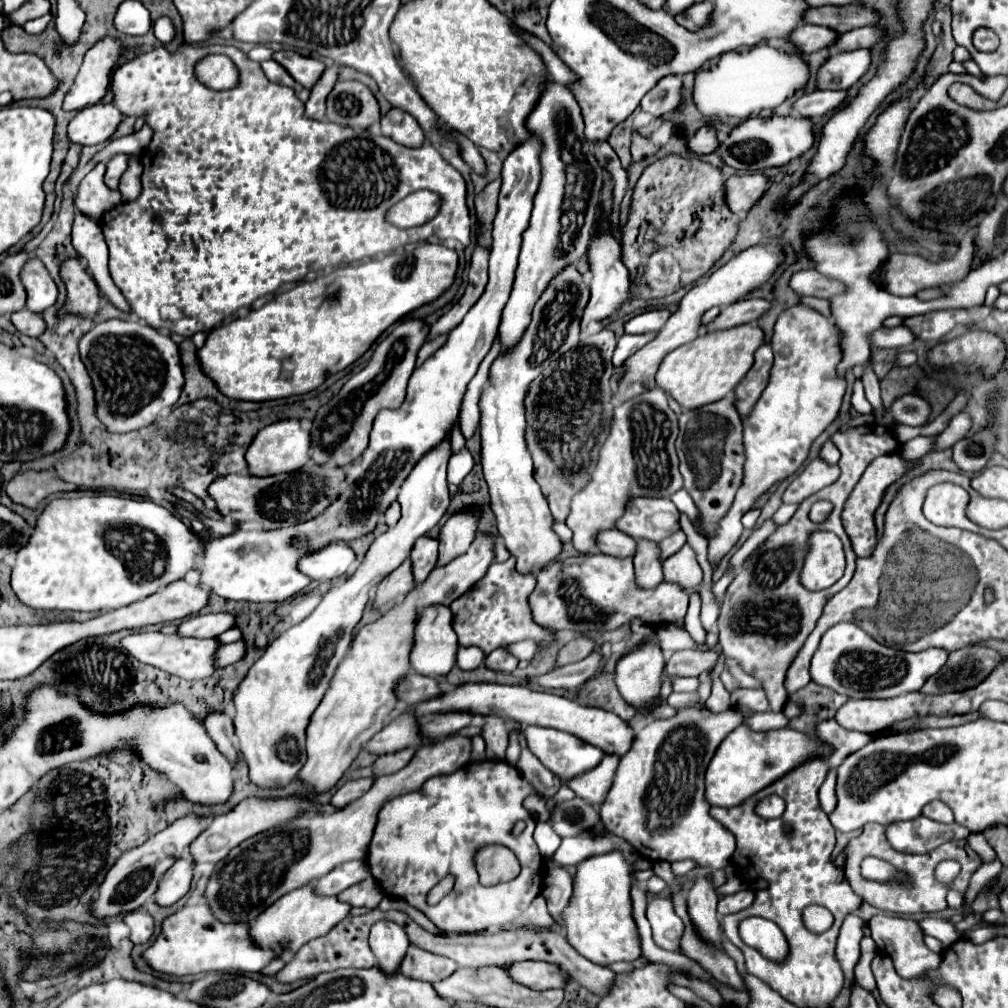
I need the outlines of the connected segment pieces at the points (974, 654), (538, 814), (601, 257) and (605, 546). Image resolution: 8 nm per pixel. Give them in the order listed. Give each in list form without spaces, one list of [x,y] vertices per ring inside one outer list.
[[[970,645],[950,653],[946,665],[940,673],[932,675],[920,693],[924,695],[942,695],[950,691],[964,691],[976,687],[1000,661],[998,651],[986,645]]]
[[[530,795],[523,801],[523,806],[534,814],[537,821],[546,822],[550,818],[550,813],[546,807],[546,799],[538,795]]]
[[[608,219],[602,221],[602,233],[592,239],[588,257],[590,257],[590,271],[594,277],[590,283],[590,301],[584,309],[582,323],[580,323],[582,329],[586,329],[586,325],[590,321],[602,321],[602,319],[612,317],[622,307],[622,303],[626,303],[630,299],[630,285],[632,285],[630,273],[620,259],[620,245],[614,241],[614,237],[608,231]]]
[[[618,529],[602,531],[596,543],[598,543],[598,551],[604,555],[612,555],[612,557],[634,557],[636,555],[636,541]]]

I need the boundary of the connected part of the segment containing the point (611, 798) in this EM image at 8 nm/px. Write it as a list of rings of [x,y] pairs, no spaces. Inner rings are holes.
[[[702,705],[690,711],[678,711],[678,715],[672,719],[652,721],[636,733],[632,753],[626,753],[618,763],[612,789],[600,805],[600,817],[608,831],[626,839],[634,847],[634,851],[640,857],[648,857],[648,861],[692,859],[699,866],[714,871],[730,865],[730,857],[736,851],[736,839],[710,815],[710,803],[704,797],[704,773],[722,739],[732,729],[736,729],[736,725],[744,721],[744,717],[736,713],[736,709],[728,709],[716,715],[700,707]]]

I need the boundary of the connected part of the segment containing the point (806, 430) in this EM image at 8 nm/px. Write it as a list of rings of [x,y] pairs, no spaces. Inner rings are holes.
[[[796,303],[792,307],[788,307],[786,311],[780,313],[776,325],[774,325],[774,337],[770,341],[772,351],[774,351],[774,365],[770,369],[770,383],[764,389],[760,401],[756,403],[756,407],[752,409],[752,413],[742,421],[744,425],[744,447],[746,447],[746,465],[744,465],[744,485],[738,489],[736,493],[736,501],[732,503],[732,509],[728,511],[728,517],[724,517],[724,521],[720,521],[720,529],[716,531],[716,535],[708,541],[708,561],[712,565],[712,569],[718,567],[720,559],[736,545],[736,541],[740,539],[744,527],[740,523],[742,515],[754,505],[754,501],[768,491],[776,481],[782,481],[790,475],[794,475],[802,463],[808,457],[810,445],[812,441],[836,419],[840,405],[842,405],[842,397],[846,393],[846,377],[838,373],[838,363],[842,361],[842,349],[840,349],[840,339],[842,331],[834,325],[834,321],[826,319],[824,315],[820,315],[816,309]],[[788,347],[790,355],[784,357],[780,355],[780,349]]]

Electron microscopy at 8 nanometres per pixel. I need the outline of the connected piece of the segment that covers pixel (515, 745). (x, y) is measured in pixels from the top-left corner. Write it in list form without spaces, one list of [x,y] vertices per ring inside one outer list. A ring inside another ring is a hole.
[[[510,729],[510,747],[508,747],[508,751],[506,751],[506,761],[508,761],[510,765],[516,765],[518,757],[520,757],[520,743],[518,743],[518,737],[520,737],[520,733],[514,731],[514,729]]]

